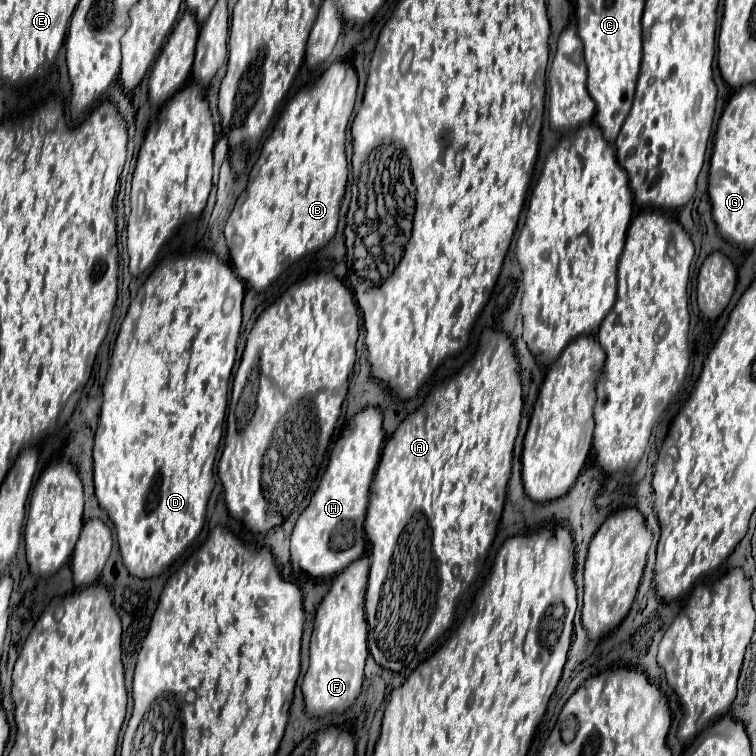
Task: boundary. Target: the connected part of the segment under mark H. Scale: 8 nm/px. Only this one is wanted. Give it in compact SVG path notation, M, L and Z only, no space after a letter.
M366 407L358 415L352 417L352 421L346 425L344 433L340 439L334 443L334 449L330 453L330 463L326 467L326 473L322 475L322 481L310 501L310 505L304 509L304 513L298 517L294 533L292 533L292 543L290 543L290 553L292 553L292 567L298 573L308 573L310 577L322 577L330 579L336 577L348 563L360 559L366 551L366 537L364 537L364 517L368 509L368 493L370 493L370 483L374 479L374 471L380 461L380 451L384 443L384 429L382 429L382 413L376 407Z

